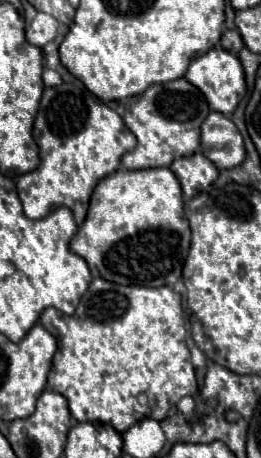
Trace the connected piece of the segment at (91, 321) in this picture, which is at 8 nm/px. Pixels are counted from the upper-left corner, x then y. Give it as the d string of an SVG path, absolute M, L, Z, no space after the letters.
M95 278L83 294L75 316L63 316L59 310L47 308L39 322L57 338L57 354L53 358L47 386L67 398L71 416L77 422L99 420L111 424L117 432L125 432L131 424L143 418L161 422L175 402L183 396L197 394L195 368L185 344L187 330L183 322L181 294L169 286L119 286Z

